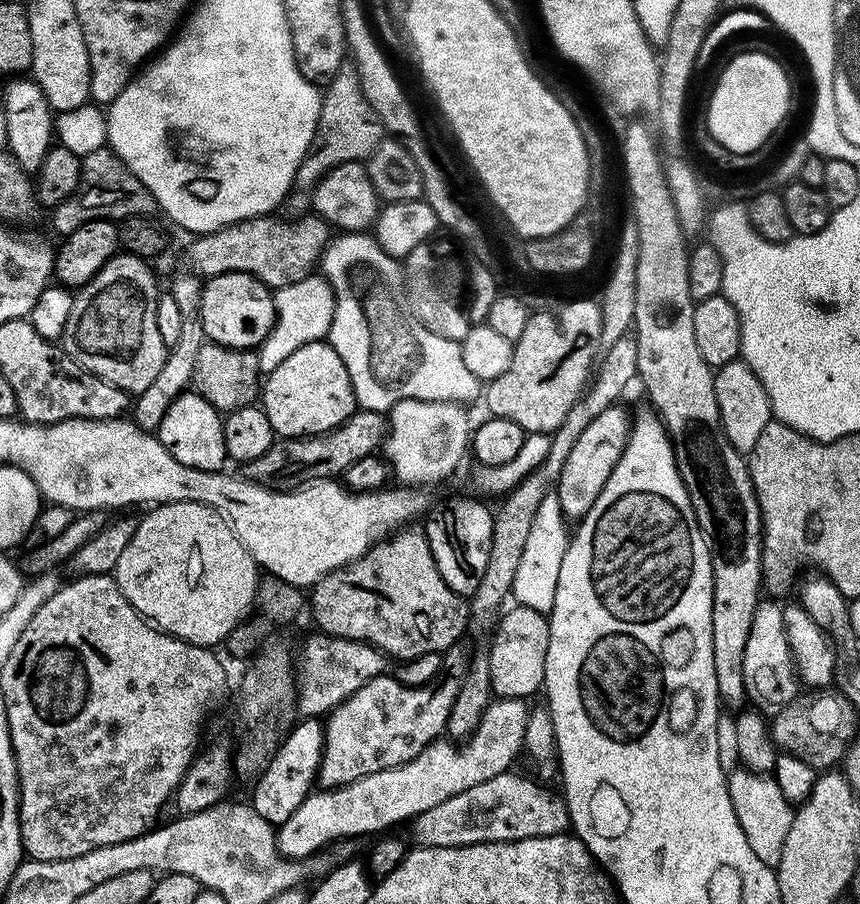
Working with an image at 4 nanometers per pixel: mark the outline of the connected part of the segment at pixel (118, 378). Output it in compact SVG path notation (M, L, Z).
M129 254L111 256L94 274L94 278L85 288L79 289L72 296L70 318L66 318L62 347L64 353L78 366L82 366L90 374L118 386L126 393L139 394L146 390L167 360L169 345L162 342L162 334L158 334L158 318L156 302L160 299L161 289L156 289L156 276L152 273L152 264L147 259Z

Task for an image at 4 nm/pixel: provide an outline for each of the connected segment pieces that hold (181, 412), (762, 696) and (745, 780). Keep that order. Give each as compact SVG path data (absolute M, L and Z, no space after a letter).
M185 390L173 398L161 420L158 435L162 446L182 462L182 466L194 466L198 470L218 472L225 467L228 451L224 445L224 422L214 405L206 402L195 390Z
M768 598L761 599L754 610L754 622L750 622L746 650L742 653L742 678L751 707L766 718L787 713L797 703L796 691L801 691L802 685L786 638L784 608Z
M737 766L728 772L728 789L738 826L742 826L746 842L750 842L750 850L754 850L754 854L758 854L762 862L776 865L782 854L782 842L786 842L786 833L790 830L794 805L782 798L782 790L778 790L771 775L750 772L743 766Z

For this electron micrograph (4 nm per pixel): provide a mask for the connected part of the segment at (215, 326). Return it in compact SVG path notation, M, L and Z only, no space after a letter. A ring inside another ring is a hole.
M227 272L209 276L201 290L201 320L205 337L227 348L259 349L276 321L276 297L273 289L249 272Z

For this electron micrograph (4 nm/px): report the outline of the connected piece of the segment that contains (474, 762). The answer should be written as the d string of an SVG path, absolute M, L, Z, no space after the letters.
M493 699L482 714L481 721L478 722L472 736L459 746L451 739L441 738L426 746L422 754L410 758L410 762L402 766L378 770L374 774L358 778L344 788L313 791L312 795L304 799L302 806L298 806L298 810L294 810L294 814L290 814L290 818L286 818L286 822L279 825L276 832L276 847L280 849L280 855L300 862L303 861L303 856L314 855L319 848L324 847L331 840L340 840L343 836L364 836L367 832L387 833L395 829L392 828L395 824L400 824L403 820L403 824L411 822L423 811L433 809L440 802L445 802L446 799L453 798L454 795L461 794L472 786L478 786L479 783L486 782L495 775L509 771L513 767L512 763L515 762L516 755L521 755L524 747L526 722L530 711L529 705L526 705L524 700Z

